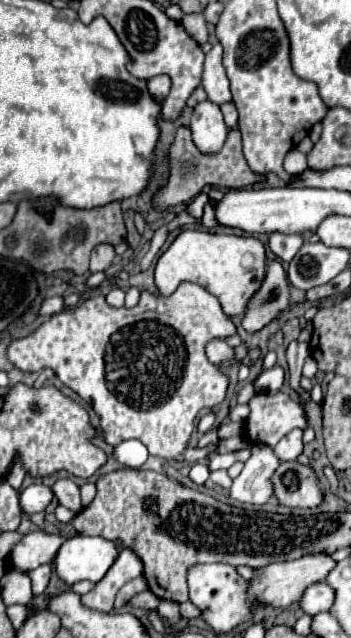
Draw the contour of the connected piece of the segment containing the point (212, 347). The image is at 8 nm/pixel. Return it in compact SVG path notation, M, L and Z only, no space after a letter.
M214 338L206 344L206 356L214 364L230 364L234 360L234 350L220 338Z

